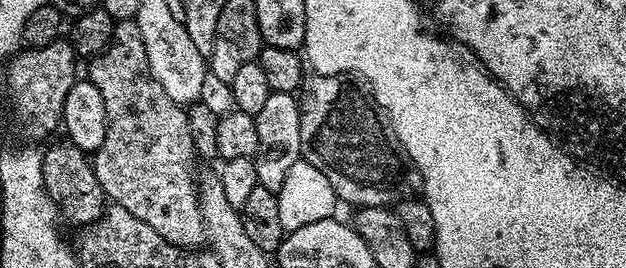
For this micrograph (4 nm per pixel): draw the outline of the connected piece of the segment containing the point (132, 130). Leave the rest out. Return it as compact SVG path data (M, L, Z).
M136 19L116 21L113 29L113 41L99 55L88 61L87 78L99 90L103 106L107 106L107 138L103 146L92 153L91 159L95 178L103 186L106 197L116 207L131 210L139 222L147 222L161 239L171 242L177 248L197 250L206 243L205 223L199 210L198 177L193 177L193 139L191 126L187 126L188 111L182 105L171 102L159 86L155 74L151 74L151 65L147 63L147 50L143 47L143 34L139 34Z

